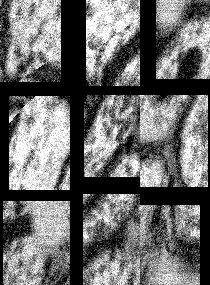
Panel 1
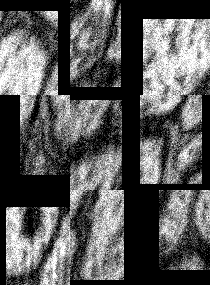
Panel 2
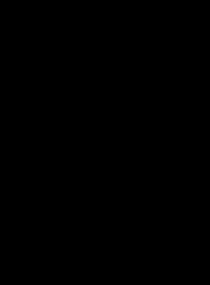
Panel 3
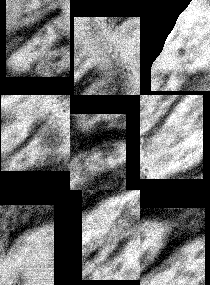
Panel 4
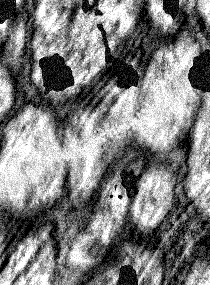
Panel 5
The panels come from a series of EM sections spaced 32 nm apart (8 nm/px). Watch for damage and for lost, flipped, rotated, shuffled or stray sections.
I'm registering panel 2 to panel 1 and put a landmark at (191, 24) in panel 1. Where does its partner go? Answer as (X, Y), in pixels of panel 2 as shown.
(80, 167)

